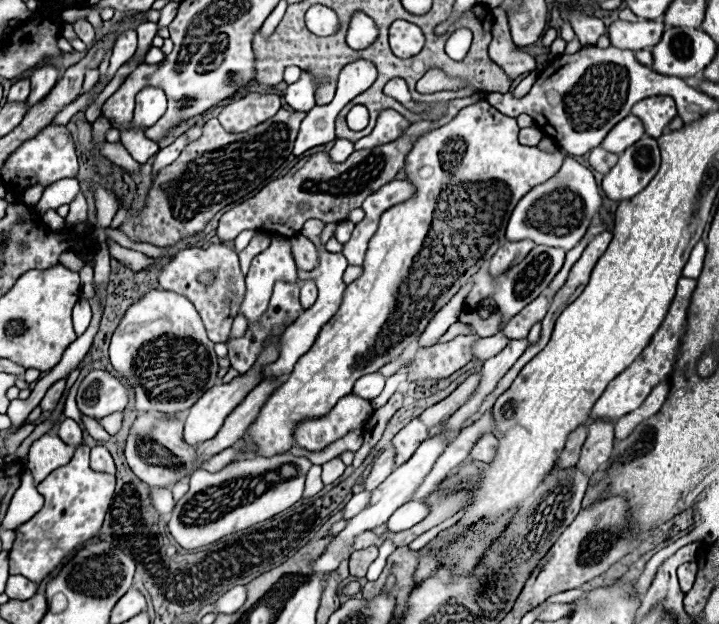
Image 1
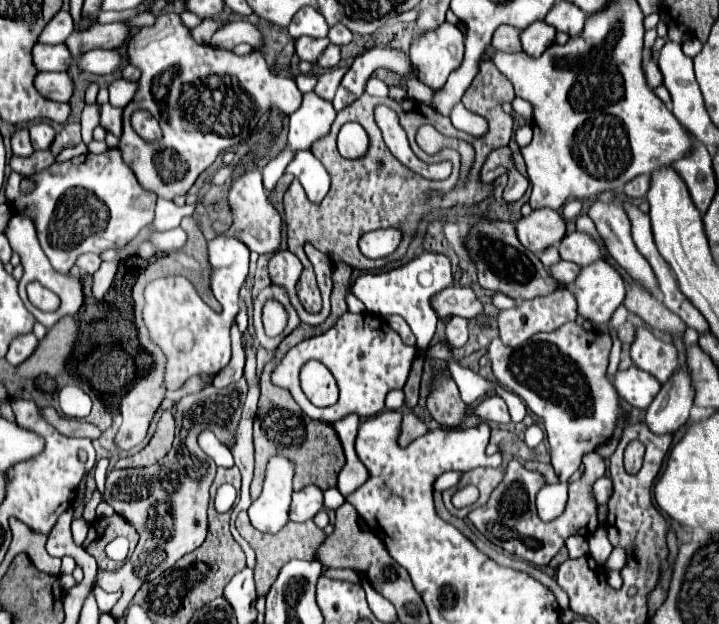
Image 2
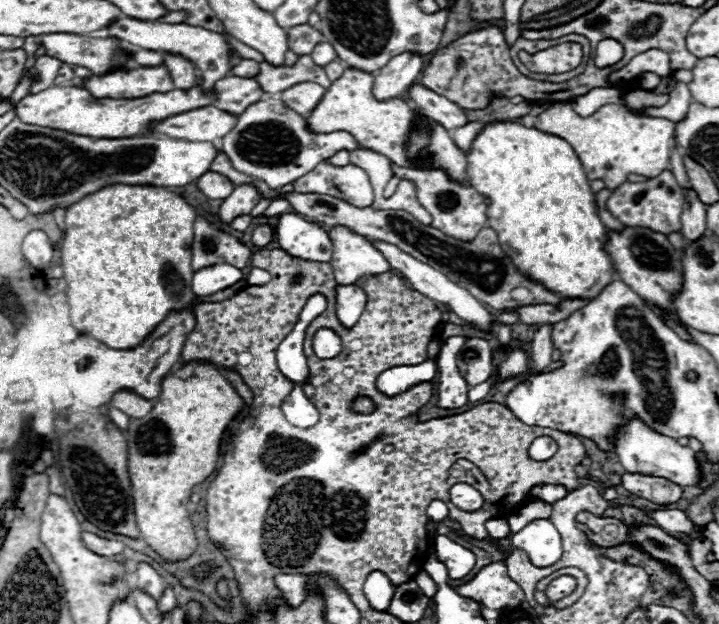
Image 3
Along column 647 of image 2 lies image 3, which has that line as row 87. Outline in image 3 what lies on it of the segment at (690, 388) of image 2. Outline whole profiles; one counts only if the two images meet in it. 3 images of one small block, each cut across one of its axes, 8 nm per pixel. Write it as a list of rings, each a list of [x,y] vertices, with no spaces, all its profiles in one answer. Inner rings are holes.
[[[412,86],[410,96],[414,100],[414,104],[432,120],[436,120],[438,124],[442,124],[446,130],[456,130],[460,126],[466,126],[470,120],[466,118],[466,110],[462,110],[458,104],[446,100],[444,96],[438,96],[434,92],[430,92],[424,86]]]

